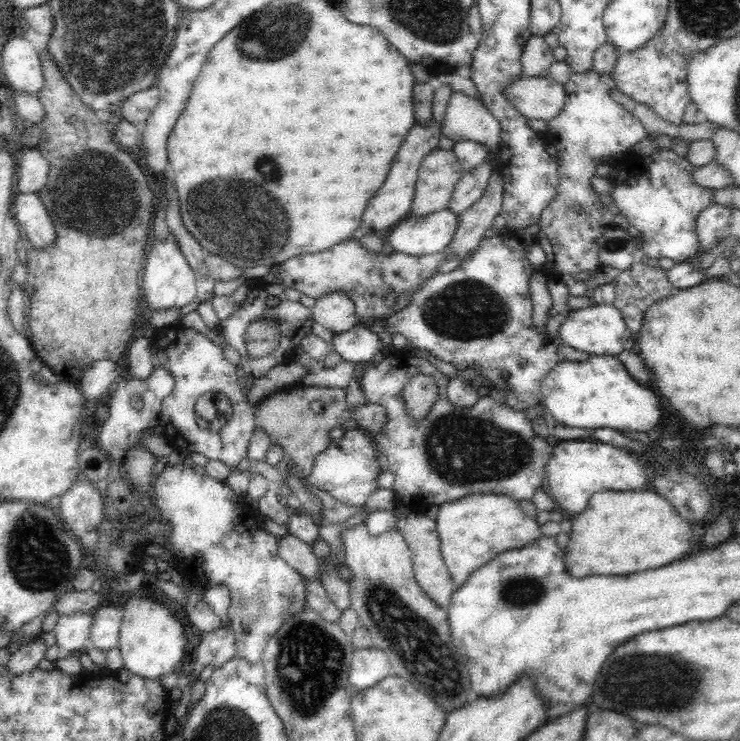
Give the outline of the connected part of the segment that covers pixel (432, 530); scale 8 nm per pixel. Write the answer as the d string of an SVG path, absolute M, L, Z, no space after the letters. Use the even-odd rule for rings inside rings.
M407 512L405 526L401 530L402 536L410 549L414 576L420 588L426 592L432 601L445 611L449 610L451 596L456 590L453 585L446 563L440 550L440 539L436 530L436 520L432 520L425 514Z

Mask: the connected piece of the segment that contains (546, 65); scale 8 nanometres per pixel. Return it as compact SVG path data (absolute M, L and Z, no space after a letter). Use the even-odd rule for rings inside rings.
M530 36L523 46L521 56L522 76L549 77L550 67L555 61L552 49L542 36Z

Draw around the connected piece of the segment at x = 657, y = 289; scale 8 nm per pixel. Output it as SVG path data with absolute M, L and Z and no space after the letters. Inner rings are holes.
M642 258L634 260L626 270L619 271L614 279L614 285L615 299L612 305L620 310L624 321L626 321L627 328L635 334L638 334L640 328L643 326L644 312L646 312L646 308L650 304L680 292L680 289L674 288L670 284L664 269L648 265Z

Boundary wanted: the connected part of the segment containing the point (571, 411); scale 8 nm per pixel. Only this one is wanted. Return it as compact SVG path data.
M590 355L582 362L559 361L547 371L541 392L547 412L570 428L613 428L630 434L632 430L650 432L662 422L658 394L637 382L616 355Z

